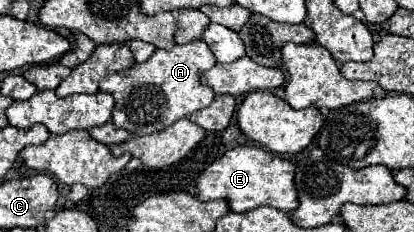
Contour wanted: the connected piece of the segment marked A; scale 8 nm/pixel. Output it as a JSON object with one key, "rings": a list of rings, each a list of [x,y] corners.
{"rings":[[[197,39],[185,45],[175,45],[169,51],[157,49],[145,63],[135,63],[125,71],[105,75],[99,89],[115,97],[113,123],[117,127],[131,131],[133,135],[157,133],[213,101],[215,93],[209,85],[201,83],[201,75],[215,63],[217,59],[209,45],[205,45],[203,39]]]}

